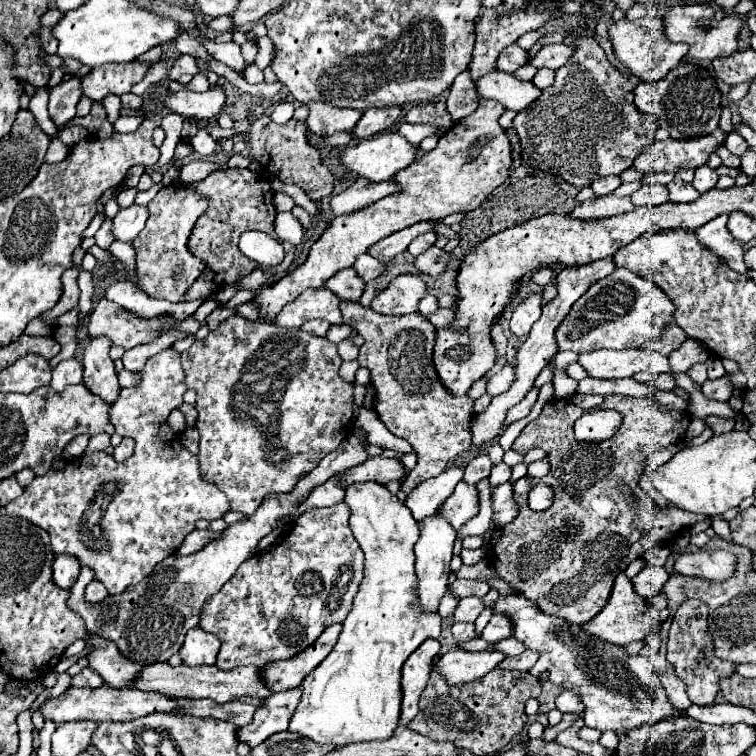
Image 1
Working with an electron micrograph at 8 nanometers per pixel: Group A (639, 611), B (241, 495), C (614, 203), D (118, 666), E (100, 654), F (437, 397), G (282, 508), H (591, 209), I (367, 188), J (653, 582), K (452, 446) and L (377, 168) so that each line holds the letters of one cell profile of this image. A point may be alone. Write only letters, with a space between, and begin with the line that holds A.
A
B
C H
D E
F K
G
I
J
L

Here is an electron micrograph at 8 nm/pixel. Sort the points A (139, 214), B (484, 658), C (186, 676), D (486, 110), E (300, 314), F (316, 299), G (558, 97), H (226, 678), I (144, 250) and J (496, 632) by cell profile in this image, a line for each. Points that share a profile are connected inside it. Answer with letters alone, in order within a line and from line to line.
A
B
C H
D
E F
G
I
J

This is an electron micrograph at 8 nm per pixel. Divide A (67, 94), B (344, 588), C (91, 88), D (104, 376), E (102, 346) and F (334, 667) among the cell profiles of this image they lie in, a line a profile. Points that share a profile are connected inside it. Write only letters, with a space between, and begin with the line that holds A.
A
B
C
D E
F

